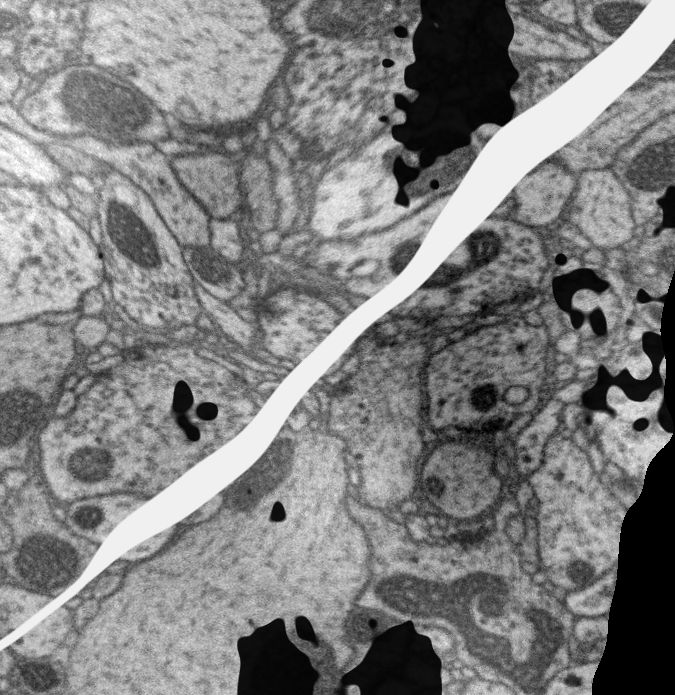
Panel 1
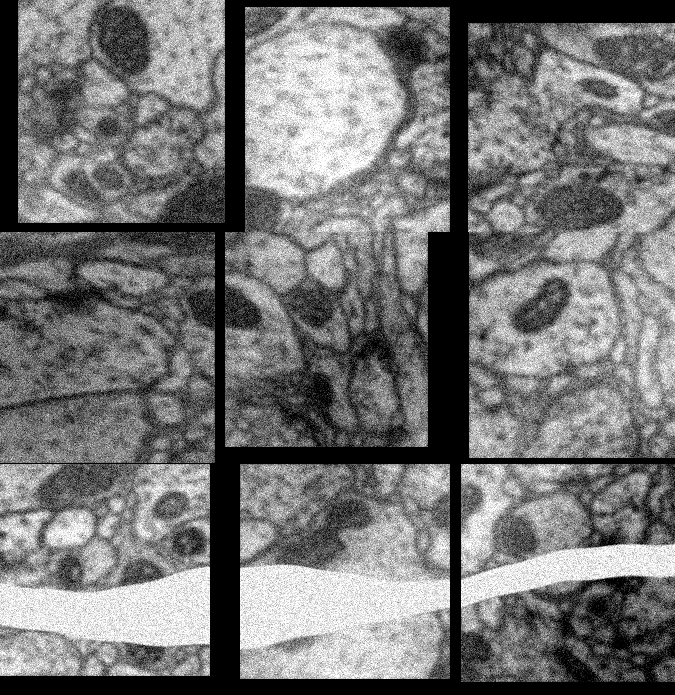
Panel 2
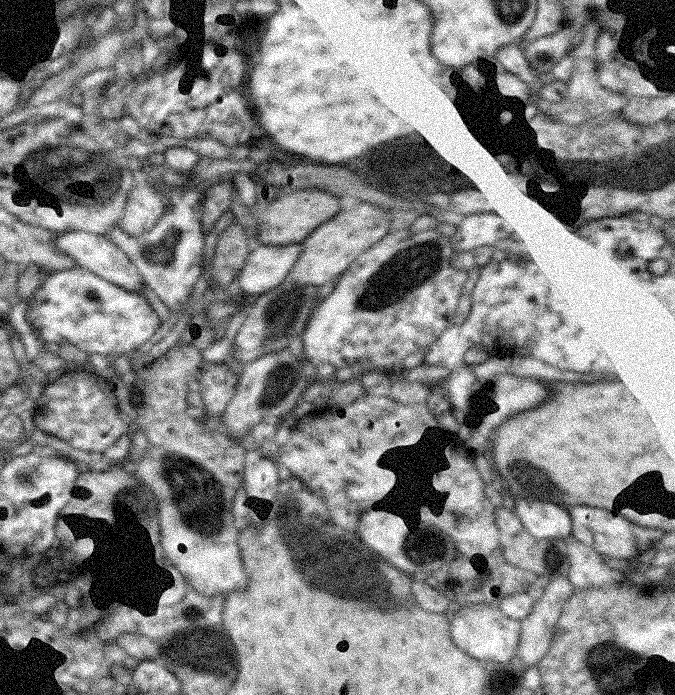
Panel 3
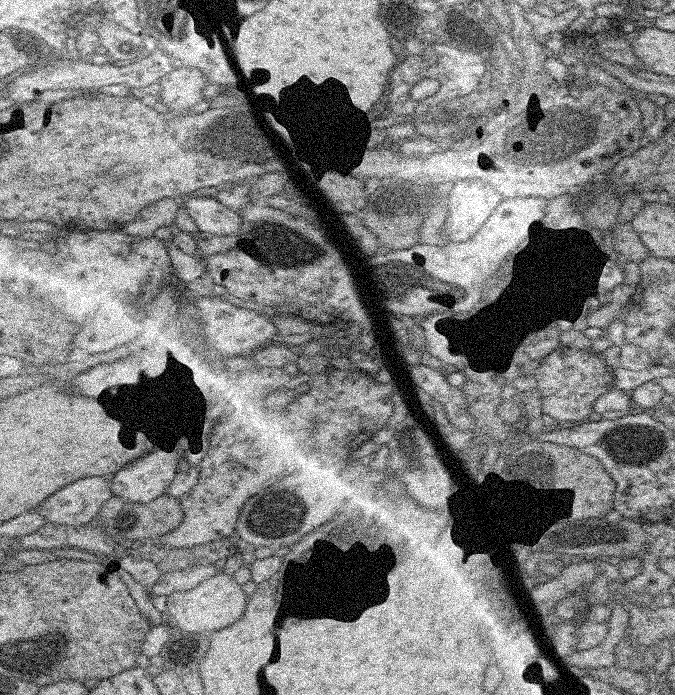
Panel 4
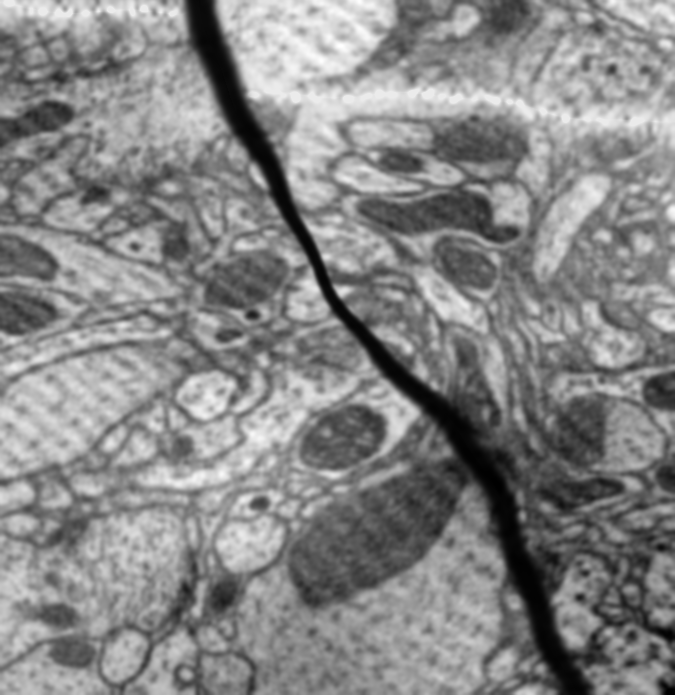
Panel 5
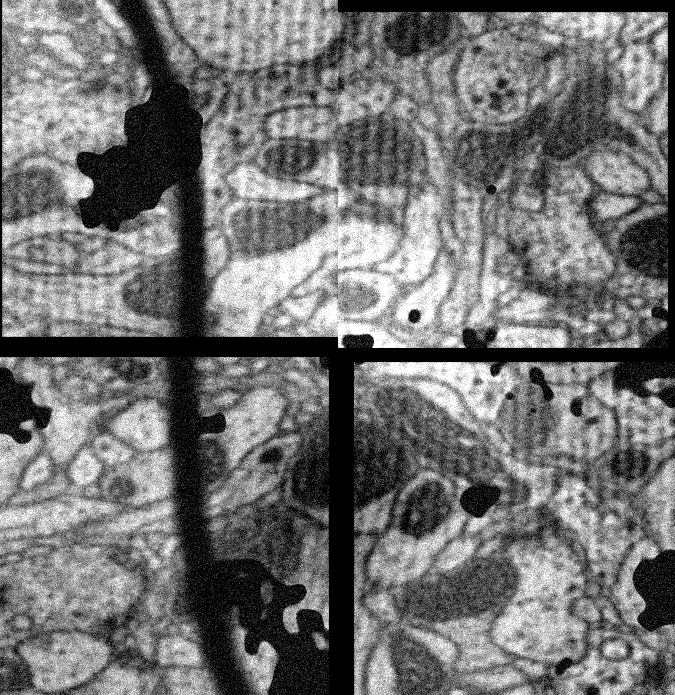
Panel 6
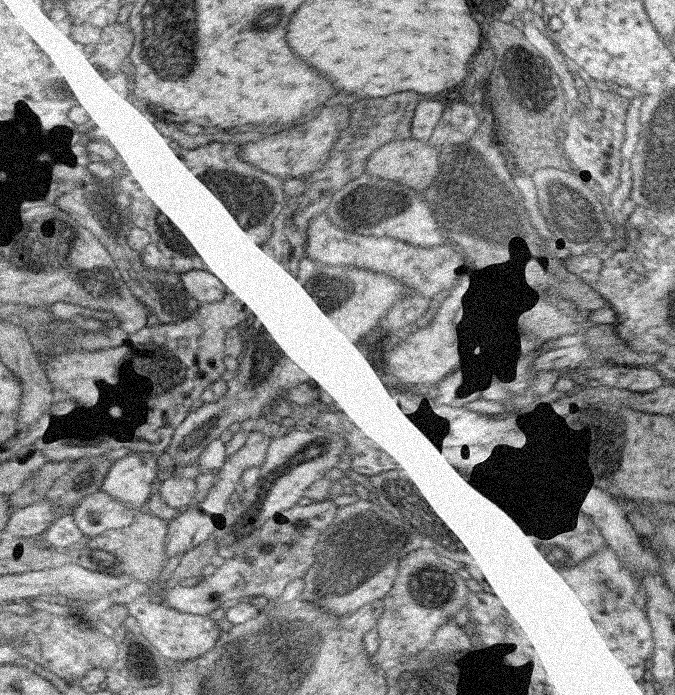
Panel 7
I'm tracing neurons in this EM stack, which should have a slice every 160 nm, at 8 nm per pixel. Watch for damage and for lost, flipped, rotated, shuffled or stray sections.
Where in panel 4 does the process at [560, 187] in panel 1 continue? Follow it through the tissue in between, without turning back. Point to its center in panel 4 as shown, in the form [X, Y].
[422, 280]

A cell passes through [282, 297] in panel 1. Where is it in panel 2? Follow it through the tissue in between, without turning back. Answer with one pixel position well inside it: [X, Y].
[374, 395]

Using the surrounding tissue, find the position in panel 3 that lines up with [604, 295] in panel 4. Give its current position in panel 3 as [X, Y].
[37, 334]

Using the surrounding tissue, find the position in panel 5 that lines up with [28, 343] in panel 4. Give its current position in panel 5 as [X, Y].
[75, 285]

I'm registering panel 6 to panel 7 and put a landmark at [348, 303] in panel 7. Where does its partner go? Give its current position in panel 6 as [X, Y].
[301, 241]

